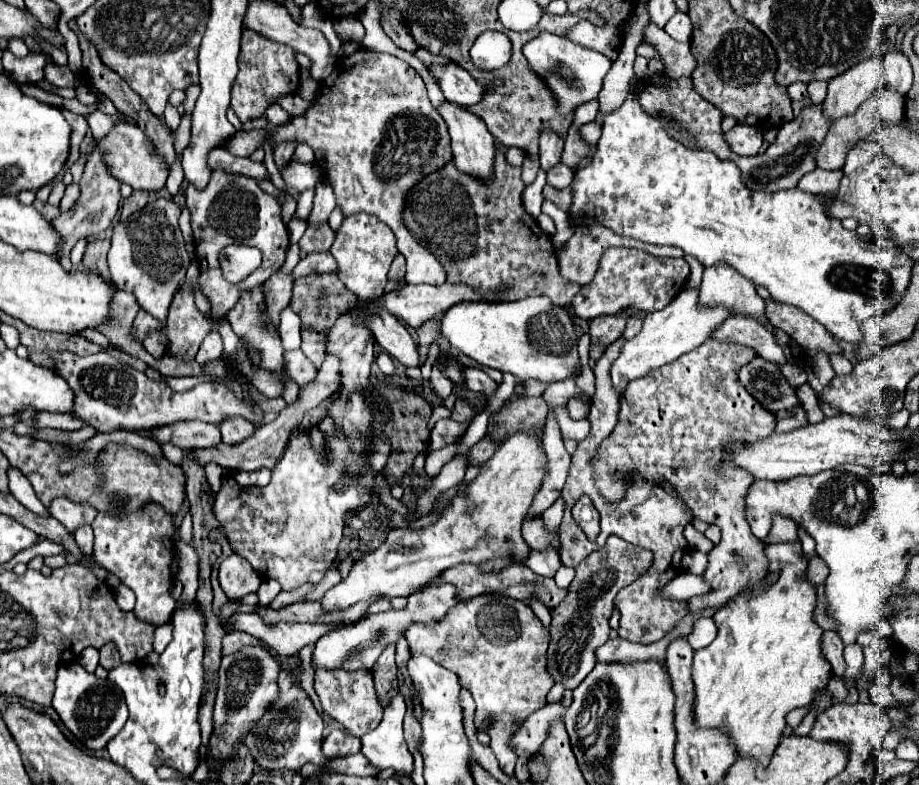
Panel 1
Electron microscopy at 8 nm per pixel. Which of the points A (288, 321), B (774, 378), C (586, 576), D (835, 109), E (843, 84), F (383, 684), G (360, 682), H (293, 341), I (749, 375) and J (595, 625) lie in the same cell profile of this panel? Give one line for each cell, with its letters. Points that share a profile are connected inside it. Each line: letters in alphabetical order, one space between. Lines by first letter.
A H
B I
C J
D E
F
G

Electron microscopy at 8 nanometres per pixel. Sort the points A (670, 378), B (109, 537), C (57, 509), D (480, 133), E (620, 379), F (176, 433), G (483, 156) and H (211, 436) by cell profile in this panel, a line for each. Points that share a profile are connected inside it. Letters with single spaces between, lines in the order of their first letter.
A
B
C
D G
E
F H

